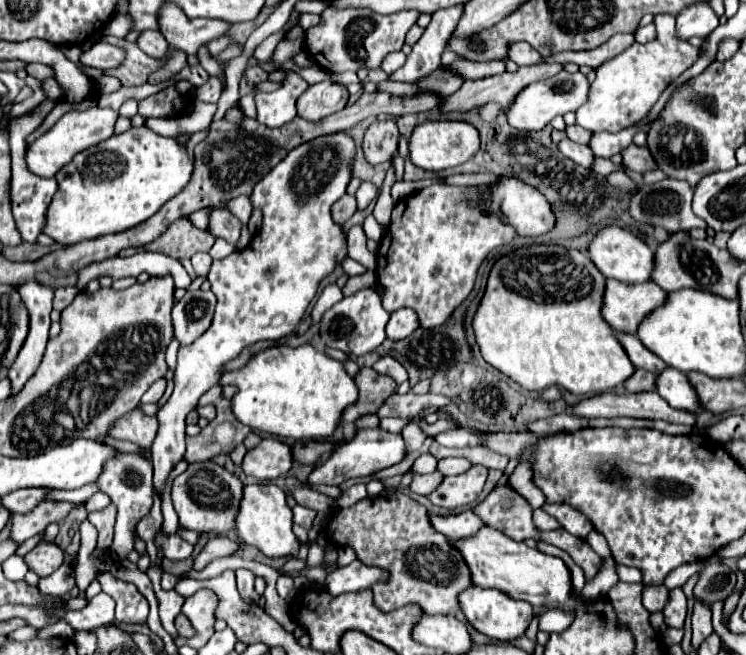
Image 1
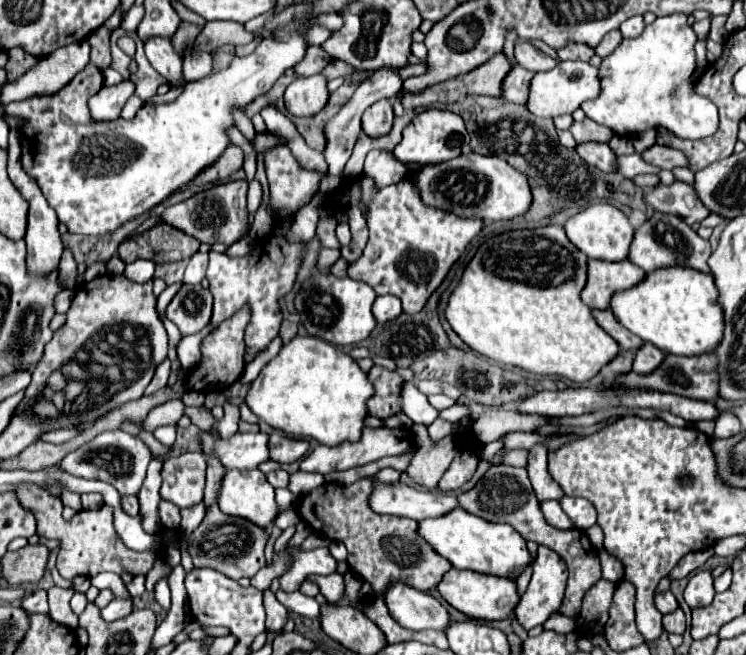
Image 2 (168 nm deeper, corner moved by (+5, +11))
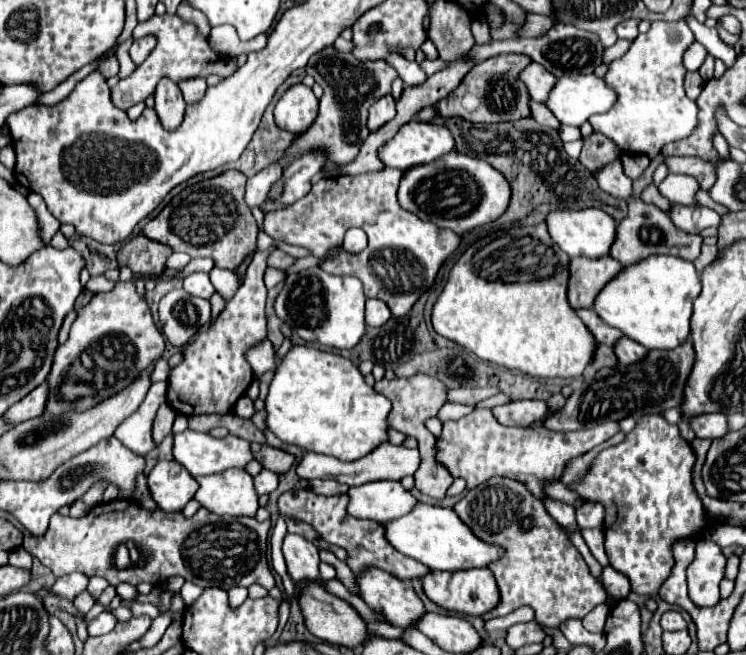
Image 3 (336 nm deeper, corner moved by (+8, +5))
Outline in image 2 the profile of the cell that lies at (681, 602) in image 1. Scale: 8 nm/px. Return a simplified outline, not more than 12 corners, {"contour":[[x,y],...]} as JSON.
{"contour":[[682,608],[662,616],[666,632],[682,634],[686,628]]}

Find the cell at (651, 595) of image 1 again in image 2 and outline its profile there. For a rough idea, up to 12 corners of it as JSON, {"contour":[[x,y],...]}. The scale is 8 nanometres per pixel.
{"contour":[[670,590],[654,594],[662,614],[676,610],[678,602]]}

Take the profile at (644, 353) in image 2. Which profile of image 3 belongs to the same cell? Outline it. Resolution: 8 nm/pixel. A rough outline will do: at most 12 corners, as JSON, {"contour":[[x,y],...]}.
{"contour":[[619,338],[613,350],[621,364],[643,360],[647,348]]}

